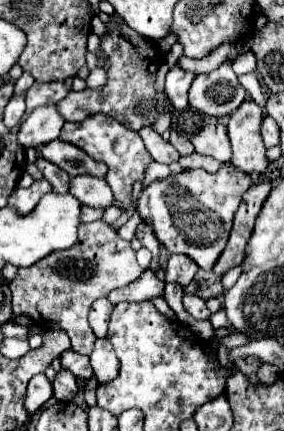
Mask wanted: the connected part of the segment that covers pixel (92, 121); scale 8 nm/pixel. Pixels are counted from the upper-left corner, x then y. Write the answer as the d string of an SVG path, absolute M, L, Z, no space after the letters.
M91 114L79 124L67 122L59 138L85 150L91 158L107 164L107 168L111 170L111 182L107 184L115 192L115 206L119 206L121 210L127 210L133 202L133 184L145 178L145 170L153 162L153 156L147 152L141 136L135 130L123 126L119 120L109 118L107 114Z

